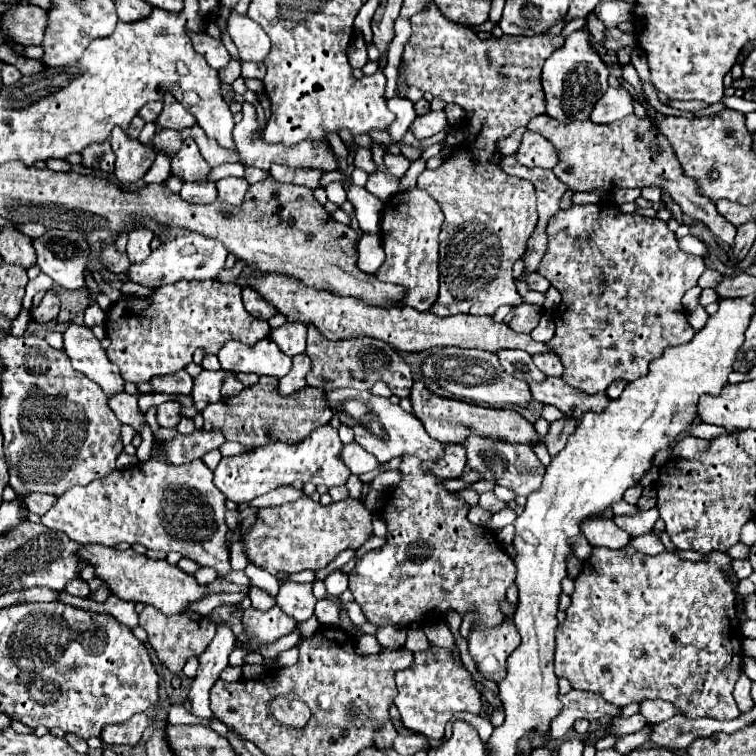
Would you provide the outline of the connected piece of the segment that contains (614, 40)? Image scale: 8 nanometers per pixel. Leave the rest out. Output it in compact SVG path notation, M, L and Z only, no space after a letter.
M607 29L605 47L609 51L619 51L621 47L635 47L637 39L633 33L623 33L621 29Z

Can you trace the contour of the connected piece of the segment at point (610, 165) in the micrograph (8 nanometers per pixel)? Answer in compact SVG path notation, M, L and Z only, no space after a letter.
M635 113L607 125L595 125L593 121L577 121L571 119L567 123L559 123L557 119L541 114L531 119L527 129L545 135L559 151L559 165L555 165L553 173L563 181L571 191L615 191L621 187L645 187L655 185L669 193L675 203L683 209L685 215L703 221L721 241L729 247L735 245L737 227L729 223L715 207L715 203L701 195L699 183L685 175L679 159L673 151L673 145L659 133L659 129L651 123L647 115L637 117Z

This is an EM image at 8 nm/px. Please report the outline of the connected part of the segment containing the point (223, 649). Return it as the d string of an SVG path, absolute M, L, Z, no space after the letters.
M227 623L217 625L217 635L209 643L207 651L199 657L199 669L193 681L193 687L189 691L193 715L199 719L209 719L211 709L209 709L209 689L215 685L219 679L219 673L227 667L231 651L237 647L235 633Z

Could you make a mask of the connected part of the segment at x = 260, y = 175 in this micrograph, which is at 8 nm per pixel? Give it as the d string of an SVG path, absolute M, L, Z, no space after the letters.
M245 165L245 179L247 183L259 183L259 181L265 181L269 177L269 171L263 171L259 167L253 167L253 165Z

